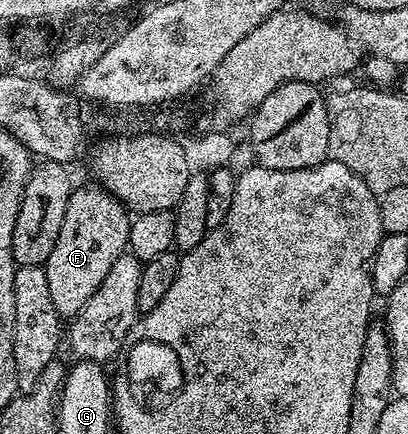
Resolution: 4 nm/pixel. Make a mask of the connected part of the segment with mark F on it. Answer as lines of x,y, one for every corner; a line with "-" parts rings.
98,183
72,188
71,202
65,211
65,223
61,223
61,235
49,251
47,264
43,266
45,279
49,281
49,296
60,318
71,319
93,299
93,291
101,287
109,267
128,248
127,240
133,220
132,214
119,198

